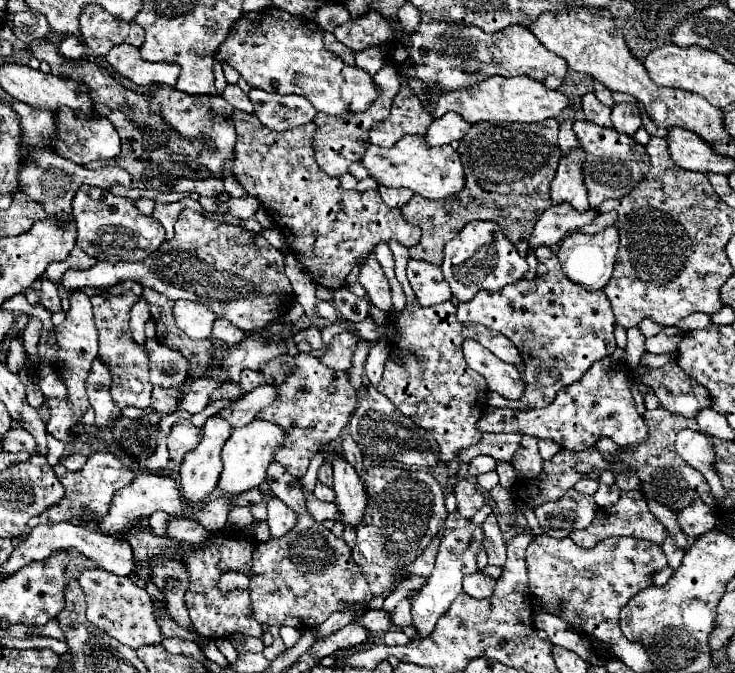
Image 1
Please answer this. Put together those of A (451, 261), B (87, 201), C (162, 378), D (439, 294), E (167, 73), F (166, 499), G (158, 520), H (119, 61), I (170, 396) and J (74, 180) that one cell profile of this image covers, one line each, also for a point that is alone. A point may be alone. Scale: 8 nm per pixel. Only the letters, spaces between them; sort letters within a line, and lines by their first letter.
A
B
C
D
E H
F
G
I
J

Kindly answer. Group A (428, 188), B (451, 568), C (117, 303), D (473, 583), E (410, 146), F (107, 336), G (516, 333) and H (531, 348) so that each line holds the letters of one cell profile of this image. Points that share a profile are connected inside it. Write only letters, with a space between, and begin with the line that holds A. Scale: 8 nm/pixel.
A E
B
C F
D
G H

